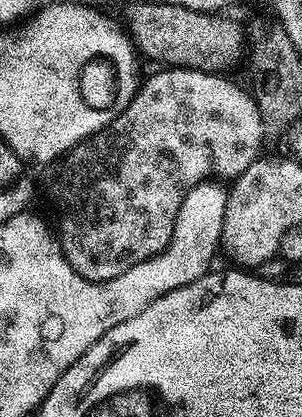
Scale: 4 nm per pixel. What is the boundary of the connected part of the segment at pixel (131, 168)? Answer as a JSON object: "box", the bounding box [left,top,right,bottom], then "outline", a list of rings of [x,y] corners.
{"box":[51,68,265,282],"outline":[[[161,68],[158,70],[160,71],[157,74],[151,74],[148,78],[142,79],[131,103],[108,126],[77,143],[72,150],[68,150],[62,158],[58,159],[57,165],[54,167],[56,170],[55,179],[51,182],[51,198],[55,201],[56,212],[59,213],[57,237],[63,245],[63,255],[67,257],[71,267],[90,282],[113,280],[117,276],[121,276],[121,272],[129,272],[129,268],[162,254],[171,243],[171,237],[177,224],[177,212],[181,212],[181,200],[185,200],[189,188],[208,181],[212,176],[219,180],[234,180],[241,172],[245,172],[245,168],[249,168],[249,164],[261,154],[259,137],[263,134],[265,119],[260,113],[254,97],[248,91],[246,94],[237,83],[222,78],[224,75],[219,72],[186,68]]]}

